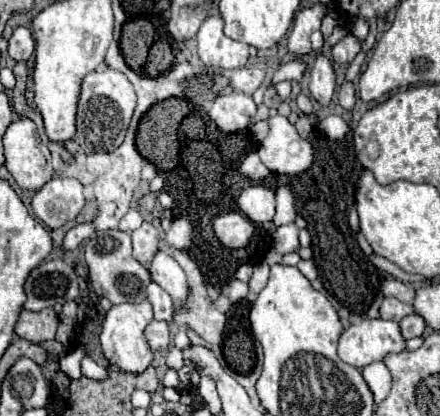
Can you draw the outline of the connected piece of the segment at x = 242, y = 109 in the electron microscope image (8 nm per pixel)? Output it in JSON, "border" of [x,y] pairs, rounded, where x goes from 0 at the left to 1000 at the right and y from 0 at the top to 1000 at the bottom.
{"border":[[[523,219],[495,228],[468,272],[505,315],[532,320],[564,310],[568,281],[582,272],[582,248],[559,224]]]}

